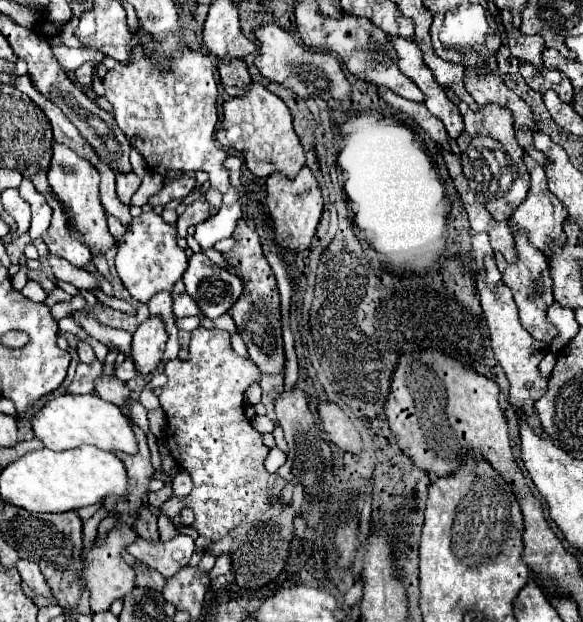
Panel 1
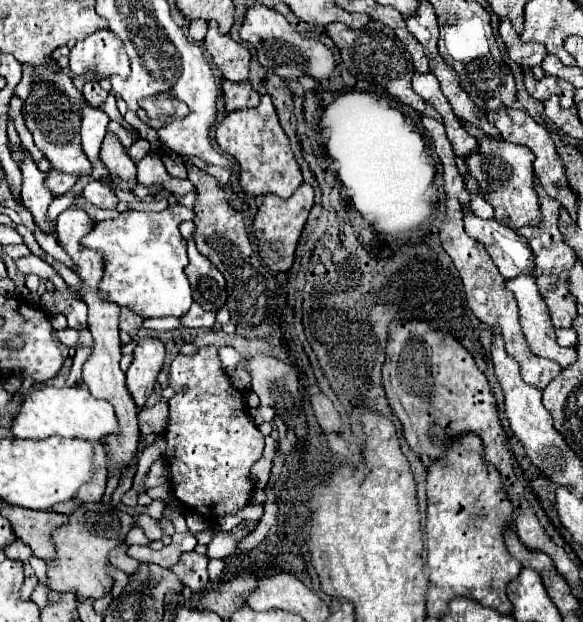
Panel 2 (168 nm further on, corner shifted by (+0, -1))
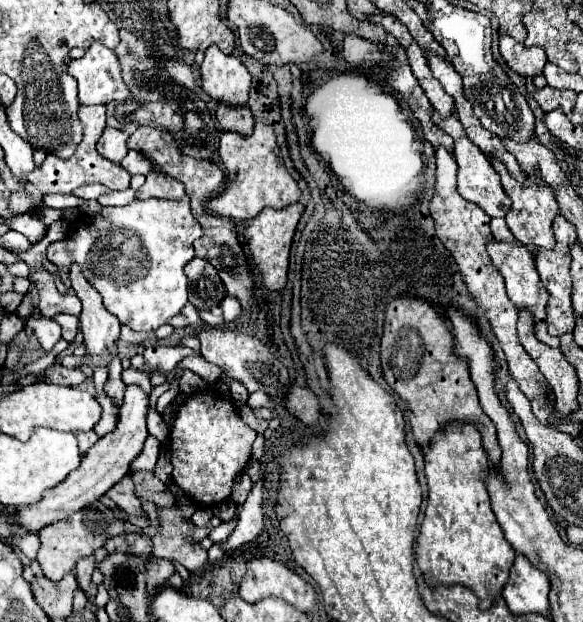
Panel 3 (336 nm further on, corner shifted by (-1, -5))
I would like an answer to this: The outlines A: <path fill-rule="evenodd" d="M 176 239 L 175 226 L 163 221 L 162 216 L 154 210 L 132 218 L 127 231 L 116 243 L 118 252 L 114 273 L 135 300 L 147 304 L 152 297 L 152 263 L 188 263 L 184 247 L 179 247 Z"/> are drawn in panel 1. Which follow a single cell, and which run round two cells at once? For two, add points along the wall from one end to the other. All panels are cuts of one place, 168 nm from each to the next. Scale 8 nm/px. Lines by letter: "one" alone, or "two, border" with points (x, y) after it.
A: one

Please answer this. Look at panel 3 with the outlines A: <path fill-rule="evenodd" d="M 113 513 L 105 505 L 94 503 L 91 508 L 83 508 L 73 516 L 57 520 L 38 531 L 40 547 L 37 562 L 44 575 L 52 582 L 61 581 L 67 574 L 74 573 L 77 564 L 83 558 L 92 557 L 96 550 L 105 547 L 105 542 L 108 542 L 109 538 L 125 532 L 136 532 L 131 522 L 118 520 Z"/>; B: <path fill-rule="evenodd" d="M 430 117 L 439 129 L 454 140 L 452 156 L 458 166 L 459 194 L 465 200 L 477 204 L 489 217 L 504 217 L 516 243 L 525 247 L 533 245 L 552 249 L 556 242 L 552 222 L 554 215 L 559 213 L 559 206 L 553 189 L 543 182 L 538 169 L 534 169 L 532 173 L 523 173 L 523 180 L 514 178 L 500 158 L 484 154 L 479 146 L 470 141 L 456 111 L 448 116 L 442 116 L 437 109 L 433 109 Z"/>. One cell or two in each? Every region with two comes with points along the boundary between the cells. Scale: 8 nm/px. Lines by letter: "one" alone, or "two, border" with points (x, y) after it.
A: one
B: two, border (488, 155), (487, 158), (499, 177), (502, 190), (509, 198), (510, 206), (504, 217)

